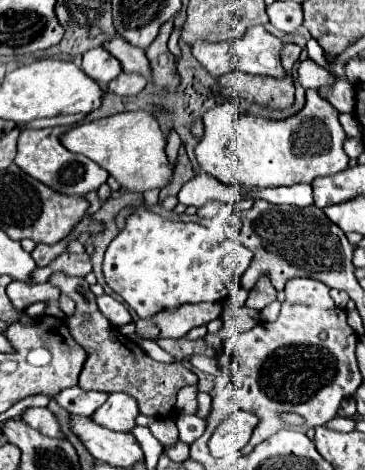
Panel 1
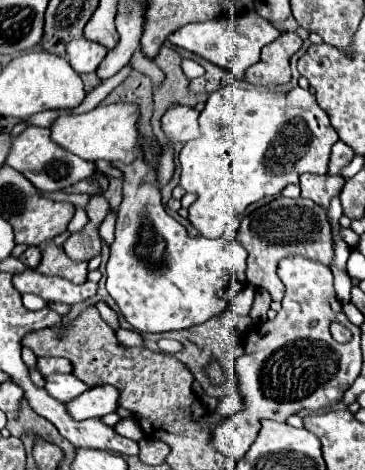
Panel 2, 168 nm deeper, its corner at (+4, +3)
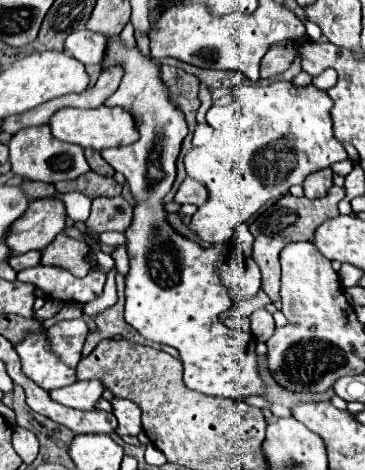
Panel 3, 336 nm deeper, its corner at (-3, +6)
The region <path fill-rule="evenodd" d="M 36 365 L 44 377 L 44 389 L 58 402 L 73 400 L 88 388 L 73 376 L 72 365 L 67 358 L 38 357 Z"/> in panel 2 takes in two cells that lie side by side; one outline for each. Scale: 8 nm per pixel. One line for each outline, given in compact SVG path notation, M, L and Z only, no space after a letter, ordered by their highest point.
M38 357L36 363L43 377L53 373L70 374L72 365L67 358L62 357Z
M53 373L45 376L44 380L44 389L49 393L49 396L62 403L73 400L73 397L79 396L88 388L86 384L73 376L72 373Z

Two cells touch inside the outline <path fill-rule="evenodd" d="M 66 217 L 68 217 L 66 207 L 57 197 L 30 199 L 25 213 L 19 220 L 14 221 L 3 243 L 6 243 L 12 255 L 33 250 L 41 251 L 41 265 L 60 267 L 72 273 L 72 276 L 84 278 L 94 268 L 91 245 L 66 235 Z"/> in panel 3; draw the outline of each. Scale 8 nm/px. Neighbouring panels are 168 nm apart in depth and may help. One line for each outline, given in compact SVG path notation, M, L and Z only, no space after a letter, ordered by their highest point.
M57 197L30 199L25 213L14 221L3 243L6 243L12 255L41 251L59 233L65 232L66 217L66 207Z
M59 233L48 247L41 250L41 265L66 269L72 276L84 278L94 268L91 245Z

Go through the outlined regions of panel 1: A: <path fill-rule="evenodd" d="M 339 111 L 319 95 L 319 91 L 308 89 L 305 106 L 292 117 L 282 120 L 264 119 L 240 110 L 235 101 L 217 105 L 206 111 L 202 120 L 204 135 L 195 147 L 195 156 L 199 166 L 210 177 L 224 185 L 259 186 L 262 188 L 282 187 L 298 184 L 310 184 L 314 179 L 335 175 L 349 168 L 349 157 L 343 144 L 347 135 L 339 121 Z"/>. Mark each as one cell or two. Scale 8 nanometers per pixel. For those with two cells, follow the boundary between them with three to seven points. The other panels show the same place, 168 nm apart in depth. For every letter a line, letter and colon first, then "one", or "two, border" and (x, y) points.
A: one

